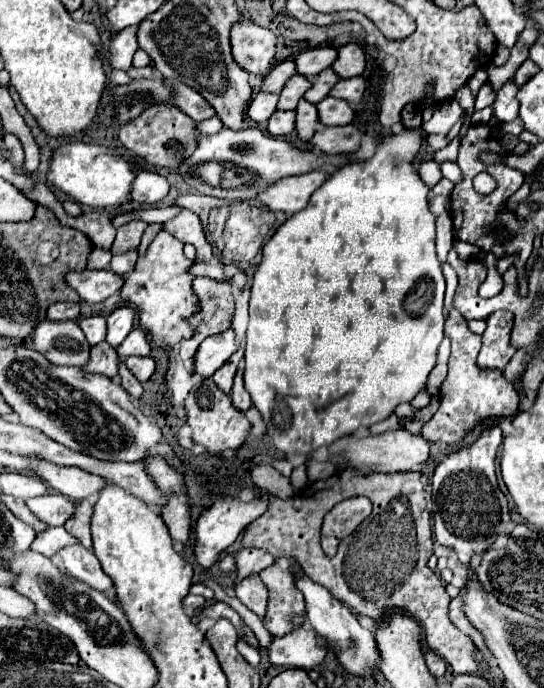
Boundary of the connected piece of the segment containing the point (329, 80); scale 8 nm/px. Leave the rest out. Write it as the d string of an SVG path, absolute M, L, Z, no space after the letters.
M330 68L322 70L322 72L314 78L310 90L304 94L304 100L310 100L312 104L318 104L318 100L322 100L322 98L328 96L328 90L330 90L336 82L338 82L338 76L334 76L334 72L330 72Z

